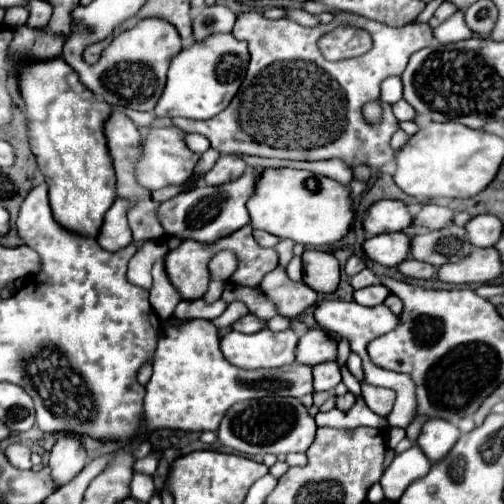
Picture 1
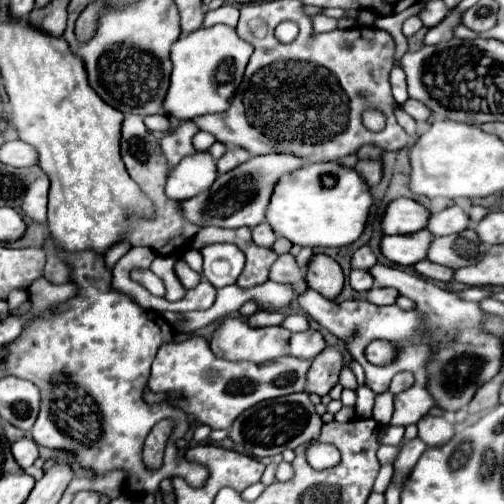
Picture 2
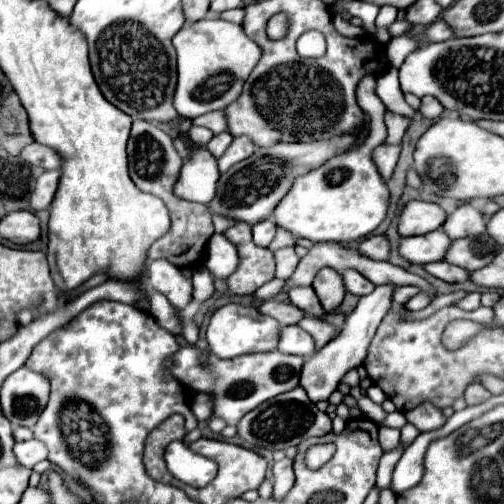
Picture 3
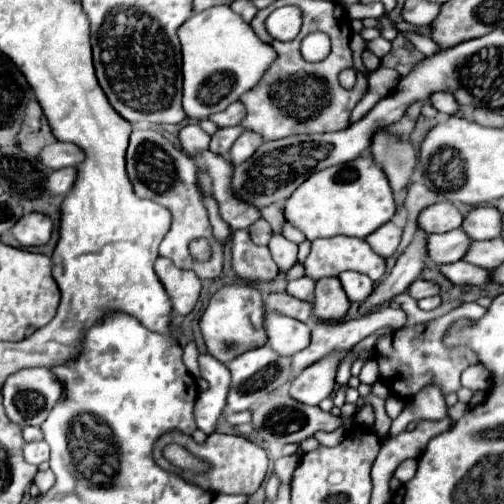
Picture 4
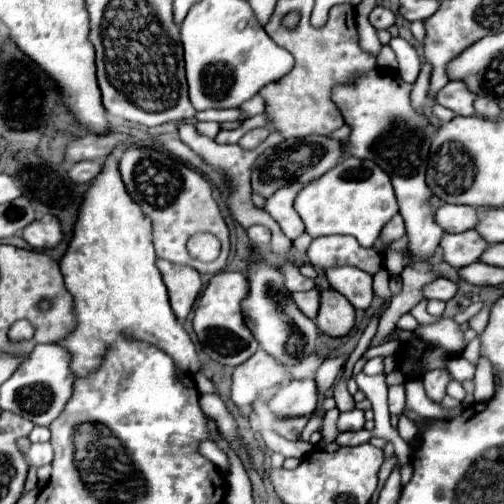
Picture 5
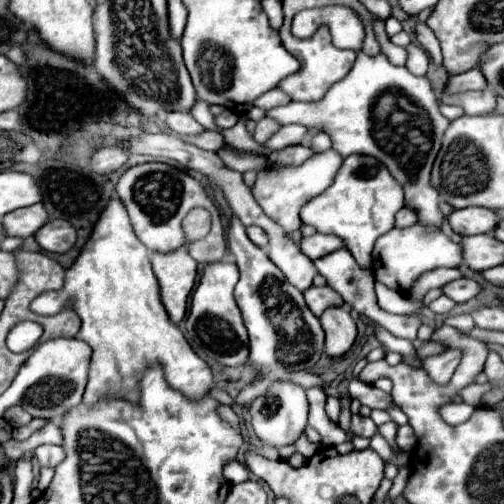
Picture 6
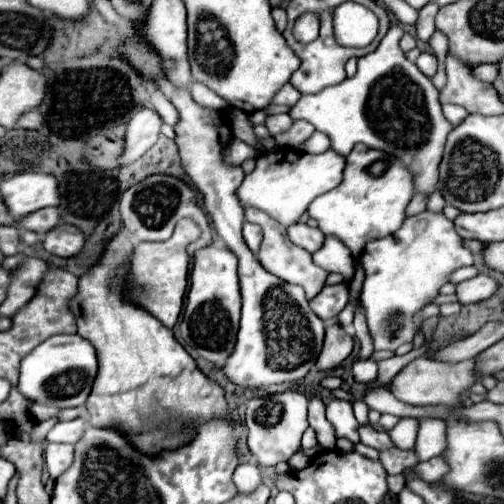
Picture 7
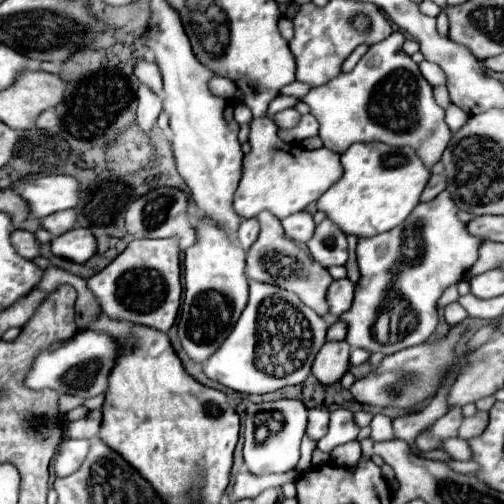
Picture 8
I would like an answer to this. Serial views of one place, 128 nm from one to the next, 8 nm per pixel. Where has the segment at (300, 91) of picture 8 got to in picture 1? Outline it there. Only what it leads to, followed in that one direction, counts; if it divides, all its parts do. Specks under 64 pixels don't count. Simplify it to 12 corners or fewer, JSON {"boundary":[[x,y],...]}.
{"boundary":[[178,126],[150,128],[138,182],[182,184],[200,154]]}

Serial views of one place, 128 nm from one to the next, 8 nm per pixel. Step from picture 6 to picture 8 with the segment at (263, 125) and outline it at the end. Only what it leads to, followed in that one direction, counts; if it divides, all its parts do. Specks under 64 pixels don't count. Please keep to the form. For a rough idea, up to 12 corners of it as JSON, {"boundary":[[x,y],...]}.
{"boundary":[[296,108],[282,110],[274,116],[280,128],[294,128],[300,122]]}

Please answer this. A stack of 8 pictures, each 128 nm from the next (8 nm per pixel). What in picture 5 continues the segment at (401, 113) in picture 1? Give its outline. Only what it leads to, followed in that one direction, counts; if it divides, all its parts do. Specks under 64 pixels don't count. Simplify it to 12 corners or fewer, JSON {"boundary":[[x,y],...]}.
{"boundary":[[462,80],[448,82],[438,104],[474,116],[476,94]]}

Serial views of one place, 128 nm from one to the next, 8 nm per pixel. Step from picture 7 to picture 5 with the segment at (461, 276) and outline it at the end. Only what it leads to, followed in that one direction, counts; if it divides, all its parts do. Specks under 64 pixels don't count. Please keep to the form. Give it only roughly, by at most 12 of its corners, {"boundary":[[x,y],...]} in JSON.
{"boundary":[[406,268],[402,290],[382,314],[376,346],[394,328],[402,314],[410,312],[422,298],[426,284],[440,278],[430,270]]}

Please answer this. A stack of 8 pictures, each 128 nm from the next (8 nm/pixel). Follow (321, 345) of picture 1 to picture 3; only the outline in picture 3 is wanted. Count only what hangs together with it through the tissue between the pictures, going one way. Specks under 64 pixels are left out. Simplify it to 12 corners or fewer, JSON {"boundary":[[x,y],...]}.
{"boundary":[[282,326],[278,350],[310,356],[314,340],[300,326]]}

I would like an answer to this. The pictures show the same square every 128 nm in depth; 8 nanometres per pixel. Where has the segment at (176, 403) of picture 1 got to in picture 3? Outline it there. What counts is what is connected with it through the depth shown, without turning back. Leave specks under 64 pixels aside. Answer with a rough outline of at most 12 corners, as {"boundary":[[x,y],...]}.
{"boundary":[[184,346],[176,380],[212,394],[214,416],[238,424],[296,388],[304,358],[272,350],[198,362]]}

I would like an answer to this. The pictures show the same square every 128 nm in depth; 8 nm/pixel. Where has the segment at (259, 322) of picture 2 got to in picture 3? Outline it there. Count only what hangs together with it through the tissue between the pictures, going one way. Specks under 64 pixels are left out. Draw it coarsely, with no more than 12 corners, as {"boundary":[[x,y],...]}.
{"boundary":[[268,300],[260,312],[282,326],[298,324],[306,314],[290,302]]}

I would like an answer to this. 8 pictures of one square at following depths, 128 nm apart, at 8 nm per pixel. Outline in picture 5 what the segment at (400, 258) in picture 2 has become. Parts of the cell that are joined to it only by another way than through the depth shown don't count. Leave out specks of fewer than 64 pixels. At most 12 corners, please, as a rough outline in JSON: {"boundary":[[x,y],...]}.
{"boundary":[[476,230],[446,234],[444,260],[454,268],[480,262],[490,244]]}

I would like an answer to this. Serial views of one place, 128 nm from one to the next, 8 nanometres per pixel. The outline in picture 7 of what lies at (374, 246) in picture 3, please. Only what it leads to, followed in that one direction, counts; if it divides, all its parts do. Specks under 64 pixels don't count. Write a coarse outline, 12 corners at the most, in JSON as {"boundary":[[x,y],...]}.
{"boundary":[[414,194],[406,208],[406,216],[426,210],[428,198],[424,194]]}

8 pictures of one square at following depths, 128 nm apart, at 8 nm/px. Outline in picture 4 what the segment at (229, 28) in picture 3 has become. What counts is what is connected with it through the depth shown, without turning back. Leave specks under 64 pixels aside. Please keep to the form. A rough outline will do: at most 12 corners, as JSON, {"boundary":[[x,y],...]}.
{"boundary":[[230,6],[178,30],[190,118],[254,88],[276,60]]}

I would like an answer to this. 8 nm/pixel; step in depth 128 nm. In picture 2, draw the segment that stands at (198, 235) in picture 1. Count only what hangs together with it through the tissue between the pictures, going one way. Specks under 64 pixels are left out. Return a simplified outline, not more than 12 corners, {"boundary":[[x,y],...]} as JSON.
{"boundary":[[294,154],[252,156],[184,200],[188,220],[254,228]]}

